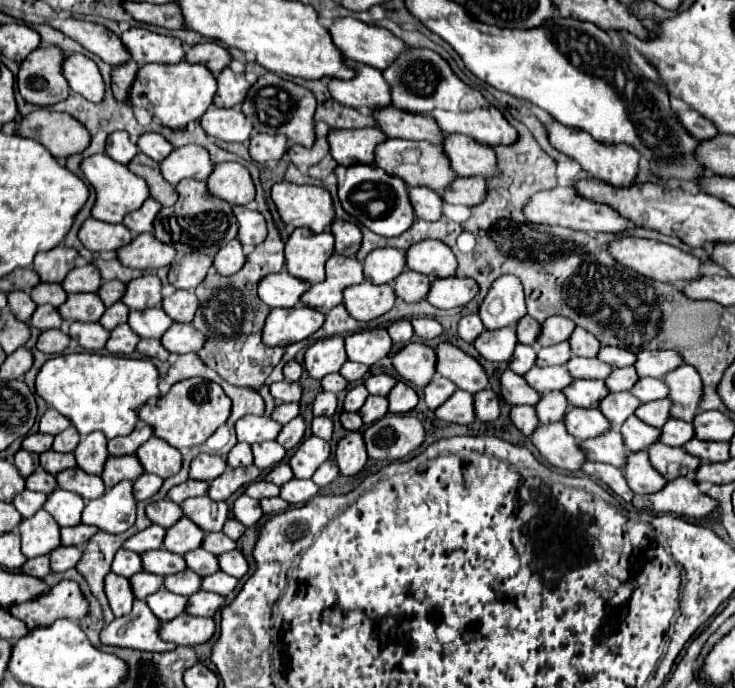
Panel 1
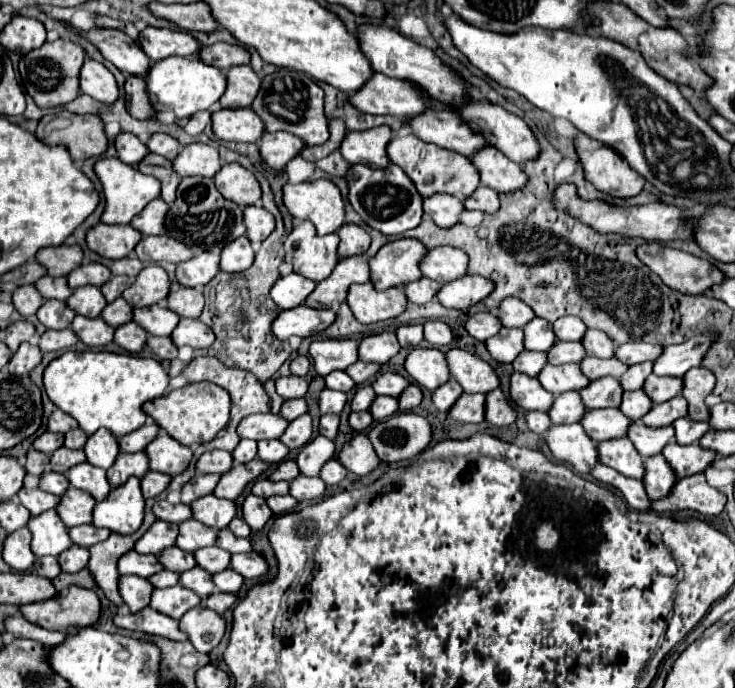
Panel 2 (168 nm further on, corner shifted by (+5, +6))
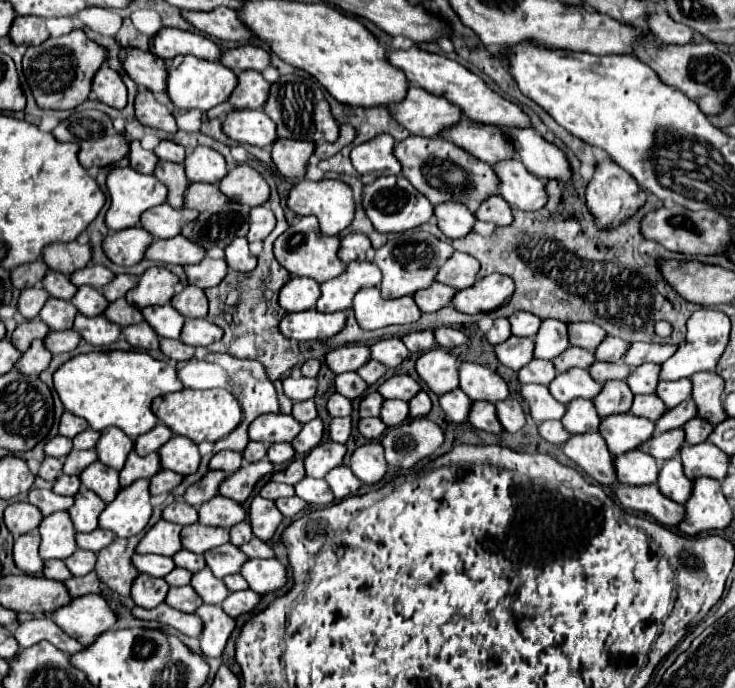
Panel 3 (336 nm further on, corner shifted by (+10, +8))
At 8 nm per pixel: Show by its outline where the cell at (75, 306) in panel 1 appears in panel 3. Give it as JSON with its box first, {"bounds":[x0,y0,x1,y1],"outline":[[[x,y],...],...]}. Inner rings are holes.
{"bounds":[72,287,110,317],"outline":[[[80,287],[78,293],[72,297],[72,305],[82,313],[82,315],[88,315],[88,317],[96,317],[96,315],[102,315],[104,309],[110,305],[110,301],[94,287]]]}

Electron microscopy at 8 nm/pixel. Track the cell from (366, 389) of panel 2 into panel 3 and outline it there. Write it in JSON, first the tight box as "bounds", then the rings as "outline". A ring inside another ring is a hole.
{"bounds":[360,393,384,417],"outline":[[[368,393],[360,403],[360,417],[380,417],[380,407],[384,403],[384,397],[376,393]]]}

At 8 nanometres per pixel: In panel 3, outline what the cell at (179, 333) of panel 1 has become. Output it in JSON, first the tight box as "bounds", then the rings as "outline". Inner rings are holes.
{"bounds":[182,319,224,345],"outline":[[[186,319],[184,329],[182,329],[182,341],[188,345],[210,345],[214,341],[220,341],[220,337],[224,335],[224,331],[210,323],[208,319]]]}

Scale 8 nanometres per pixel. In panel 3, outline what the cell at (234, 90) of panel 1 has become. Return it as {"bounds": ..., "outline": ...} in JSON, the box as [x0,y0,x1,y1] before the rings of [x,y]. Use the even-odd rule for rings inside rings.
{"bounds":[230,71,270,109],"outline":[[[244,71],[238,75],[238,87],[230,95],[230,103],[236,109],[262,109],[268,99],[270,83],[256,71]]]}

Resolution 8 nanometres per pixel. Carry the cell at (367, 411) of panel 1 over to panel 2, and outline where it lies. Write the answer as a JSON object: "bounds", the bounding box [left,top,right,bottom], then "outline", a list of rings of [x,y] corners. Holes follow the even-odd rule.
{"bounds":[369,395,399,421],"outline":[[[379,395],[379,397],[373,401],[373,407],[369,407],[369,413],[373,415],[375,421],[387,419],[387,417],[395,415],[397,411],[399,411],[399,407],[397,407],[397,399],[387,397],[387,395]]]}

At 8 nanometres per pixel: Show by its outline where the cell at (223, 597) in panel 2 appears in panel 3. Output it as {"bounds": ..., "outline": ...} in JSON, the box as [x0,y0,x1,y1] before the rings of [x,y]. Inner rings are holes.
{"bounds":[222,589,260,617],"outline":[[[246,589],[246,591],[236,591],[236,593],[230,593],[228,599],[222,603],[224,611],[232,617],[240,617],[240,615],[248,615],[248,613],[254,613],[260,605],[260,595]]]}

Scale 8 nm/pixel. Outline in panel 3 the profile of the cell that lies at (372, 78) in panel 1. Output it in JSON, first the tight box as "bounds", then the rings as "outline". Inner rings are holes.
{"bounds":[388,87,464,139],"outline":[[[410,87],[406,99],[388,109],[394,113],[394,119],[400,121],[412,135],[430,139],[440,137],[442,131],[454,127],[464,117],[460,107],[420,87]]]}

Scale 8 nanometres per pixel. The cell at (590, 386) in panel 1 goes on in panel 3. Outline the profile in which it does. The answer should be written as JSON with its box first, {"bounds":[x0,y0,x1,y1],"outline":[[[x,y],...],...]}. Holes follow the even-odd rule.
{"bounds":[594,381,634,417],"outline":[[[608,381],[600,395],[594,399],[594,405],[600,413],[600,417],[616,415],[616,413],[628,413],[632,407],[634,393],[628,389],[624,381]]]}

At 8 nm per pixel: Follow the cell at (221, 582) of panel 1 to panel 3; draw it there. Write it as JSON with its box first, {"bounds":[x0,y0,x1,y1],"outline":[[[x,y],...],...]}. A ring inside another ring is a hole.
{"bounds":[224,575,248,591],"outline":[[[228,575],[228,577],[224,577],[224,583],[226,583],[226,587],[230,591],[244,591],[244,589],[248,589],[248,583],[244,581],[242,575]]]}

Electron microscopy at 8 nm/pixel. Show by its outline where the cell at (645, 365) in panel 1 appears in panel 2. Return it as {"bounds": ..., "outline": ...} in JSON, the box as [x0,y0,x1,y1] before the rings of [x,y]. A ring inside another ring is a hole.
{"bounds":[653,335,713,377],"outline":[[[701,335],[693,337],[681,345],[669,345],[663,347],[661,359],[655,359],[653,373],[655,375],[671,375],[671,377],[683,377],[691,367],[699,367],[705,351],[709,349],[713,337]]]}

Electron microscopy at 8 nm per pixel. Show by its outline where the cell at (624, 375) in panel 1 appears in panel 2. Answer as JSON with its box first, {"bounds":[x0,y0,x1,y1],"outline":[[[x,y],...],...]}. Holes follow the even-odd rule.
{"bounds":[619,361,653,391],"outline":[[[651,361],[637,363],[637,365],[629,367],[629,369],[625,371],[625,375],[621,375],[621,379],[619,379],[621,387],[623,387],[625,391],[635,391],[635,389],[641,389],[641,387],[643,387],[645,377],[651,373],[651,367],[653,367],[653,363],[651,363]]]}

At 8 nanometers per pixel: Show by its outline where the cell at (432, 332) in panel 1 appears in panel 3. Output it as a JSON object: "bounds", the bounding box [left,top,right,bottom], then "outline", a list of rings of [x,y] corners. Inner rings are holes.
{"bounds":[434,327,468,349],"outline":[[[438,327],[434,329],[434,335],[436,335],[436,343],[444,349],[454,349],[468,343],[468,337],[454,327]]]}

